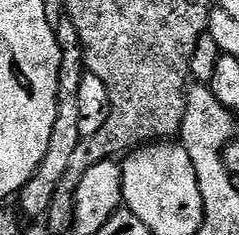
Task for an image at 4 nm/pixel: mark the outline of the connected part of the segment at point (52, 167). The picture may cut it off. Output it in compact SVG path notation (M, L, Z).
M62 19L54 25L54 34L60 47L60 75L58 76L58 98L56 99L56 123L52 123L52 139L48 139L48 151L44 151L44 159L40 167L28 179L22 192L17 194L16 201L22 204L20 213L23 218L45 218L48 207L52 203L52 195L56 195L56 187L60 187L60 179L64 179L64 171L68 171L68 162L73 152L82 142L80 135L80 118L78 118L78 97L80 95L80 79L84 72L82 60L82 44L76 35L76 27L68 19Z

